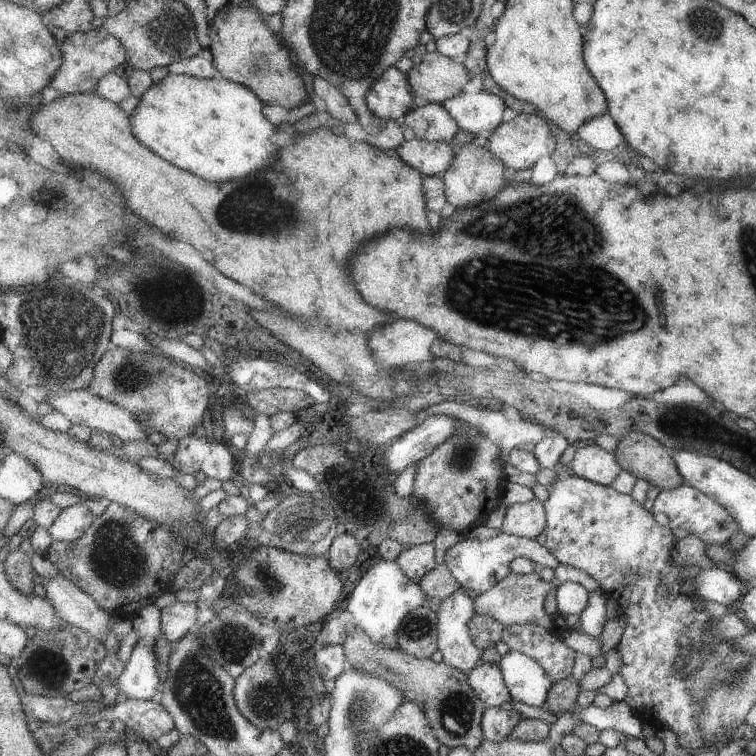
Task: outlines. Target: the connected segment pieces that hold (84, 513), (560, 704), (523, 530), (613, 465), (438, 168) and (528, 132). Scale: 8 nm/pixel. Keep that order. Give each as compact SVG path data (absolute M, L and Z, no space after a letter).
M81 502L64 509L64 513L48 528L48 531L53 535L55 541L67 541L70 543L81 538L91 528L96 518L97 516L85 507L84 502Z
M572 674L566 679L554 683L542 709L555 716L570 711L578 704L581 691L579 681Z
M533 499L528 503L517 503L506 509L502 532L535 539L548 523L548 511L544 502Z
M592 442L577 444L577 452L569 467L577 476L608 487L624 470L615 453L606 452Z
M413 136L398 146L393 154L399 156L425 176L443 175L457 153L450 144L418 139Z
M518 113L511 114L497 130L491 133L487 138L487 148L493 151L507 167L518 171L524 171L531 168L535 163L543 158L548 158L549 154L555 152L557 140L553 134L551 124L537 114Z

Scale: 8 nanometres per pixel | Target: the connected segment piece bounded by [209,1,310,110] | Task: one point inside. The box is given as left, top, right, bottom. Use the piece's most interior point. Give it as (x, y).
(241, 40)

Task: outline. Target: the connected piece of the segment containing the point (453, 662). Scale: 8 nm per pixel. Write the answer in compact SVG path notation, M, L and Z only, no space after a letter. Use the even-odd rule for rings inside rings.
M462 588L454 592L448 599L442 601L438 612L438 650L442 653L443 664L452 666L467 675L475 667L483 663L483 651L473 642L473 637L468 627L469 621L476 613L475 601Z

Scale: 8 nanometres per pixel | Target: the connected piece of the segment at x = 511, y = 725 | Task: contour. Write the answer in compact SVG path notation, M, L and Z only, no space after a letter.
M488 707L482 716L484 738L495 742L511 739L512 732L523 719L515 709L503 710L499 707Z

